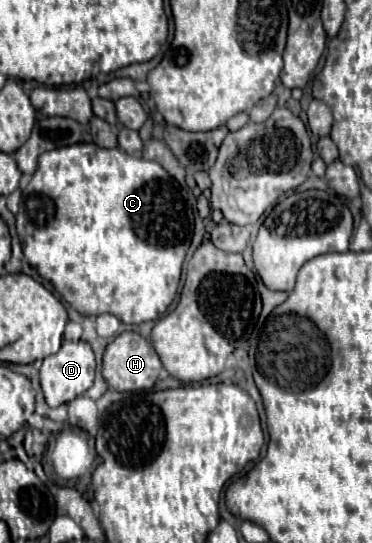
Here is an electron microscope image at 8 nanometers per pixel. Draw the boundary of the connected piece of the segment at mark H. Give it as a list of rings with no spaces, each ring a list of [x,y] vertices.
[[[134,331],[120,333],[104,351],[102,357],[102,377],[114,391],[138,391],[138,389],[152,389],[158,373],[162,371],[162,361],[156,355],[154,347],[148,339]]]

